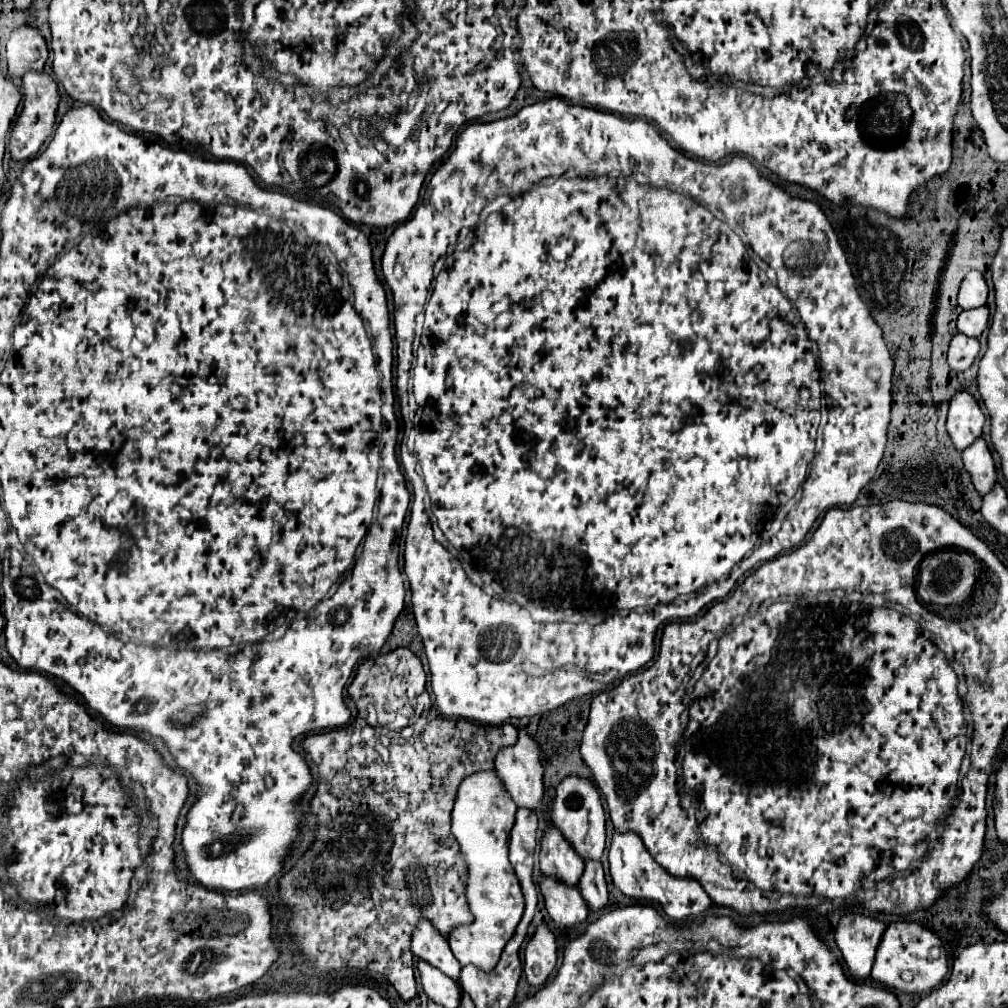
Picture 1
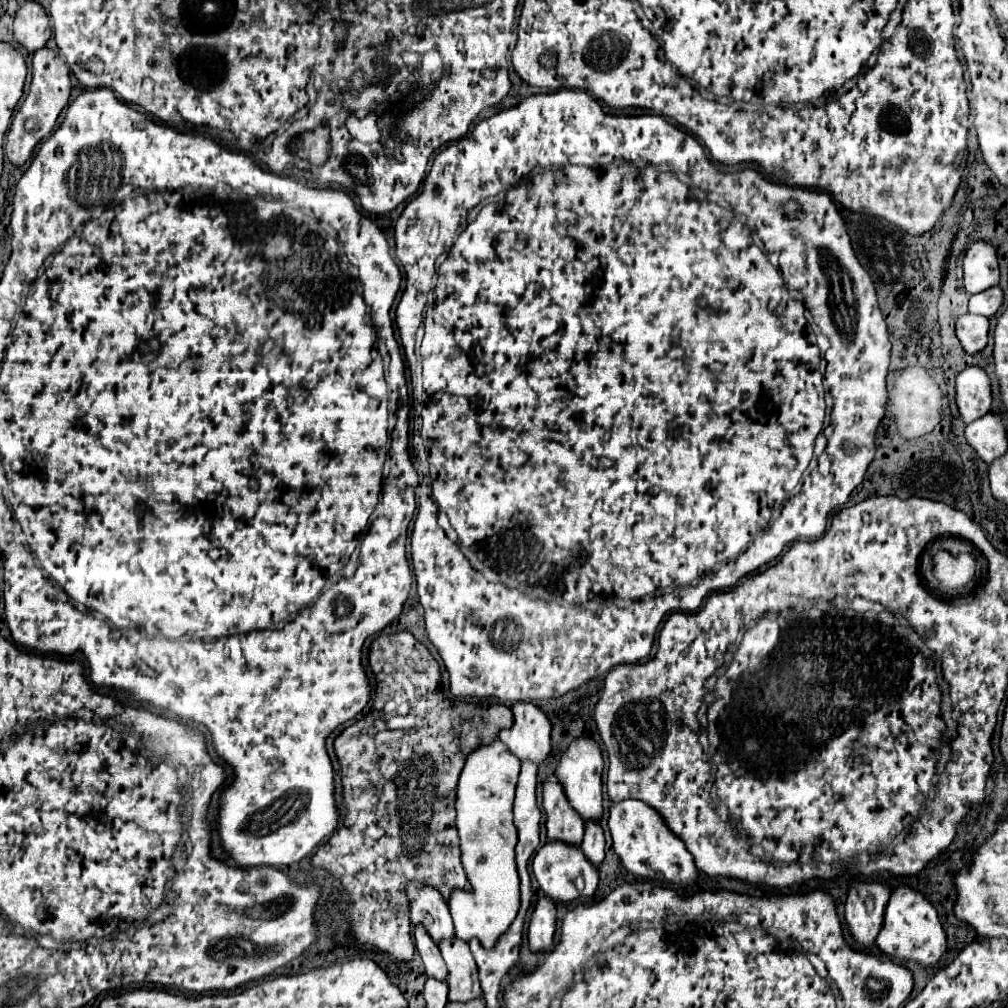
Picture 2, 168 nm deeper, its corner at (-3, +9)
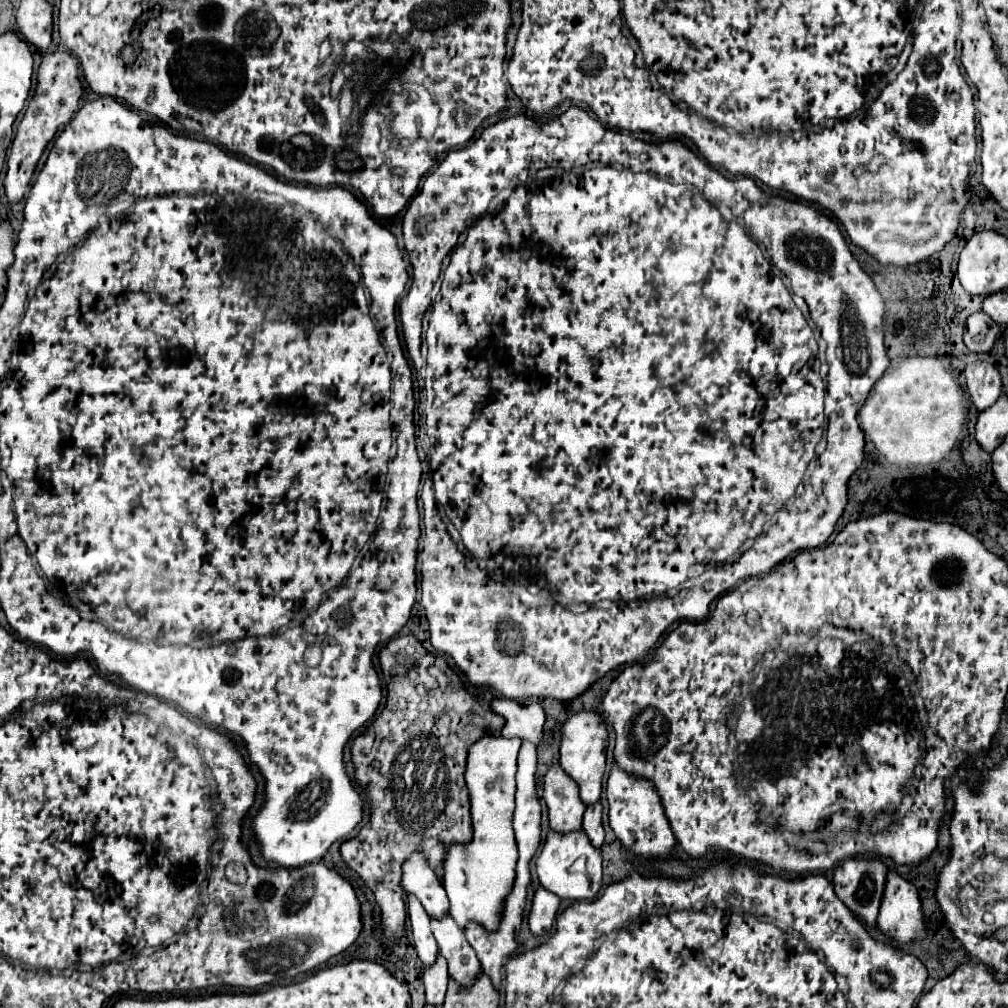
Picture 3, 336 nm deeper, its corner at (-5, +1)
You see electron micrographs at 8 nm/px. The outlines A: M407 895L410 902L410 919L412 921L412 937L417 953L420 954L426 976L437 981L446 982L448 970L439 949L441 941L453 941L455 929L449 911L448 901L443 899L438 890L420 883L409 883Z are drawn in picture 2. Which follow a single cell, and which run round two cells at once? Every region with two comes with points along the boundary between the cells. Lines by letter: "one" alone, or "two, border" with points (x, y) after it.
A: two, border (413, 927), (420, 926), (431, 940), (438, 945)

